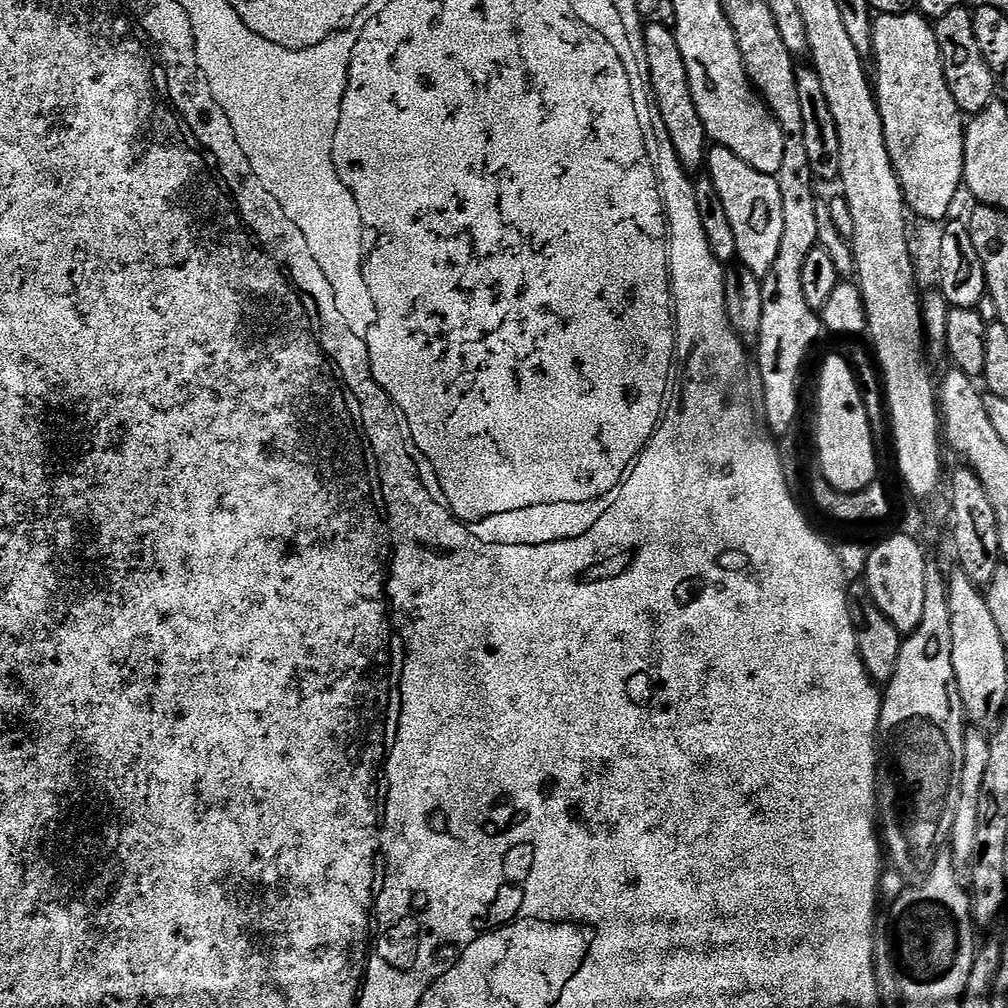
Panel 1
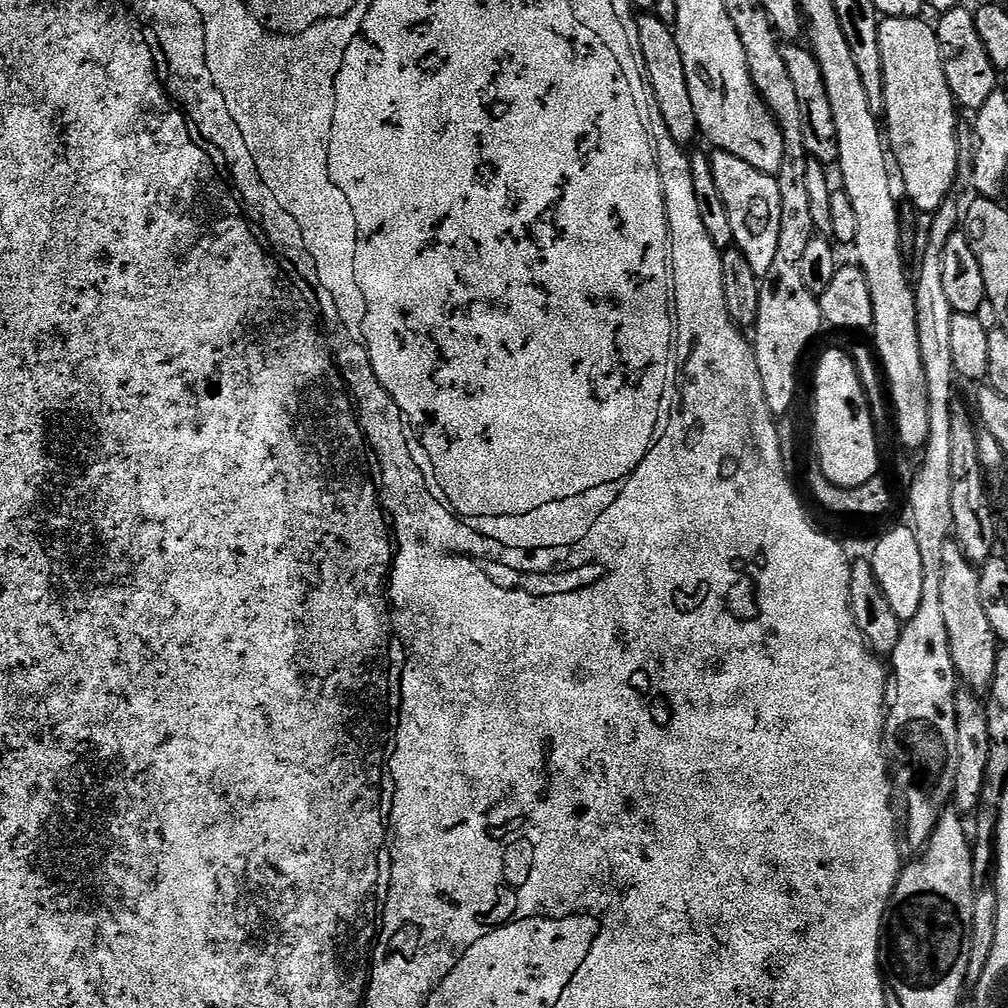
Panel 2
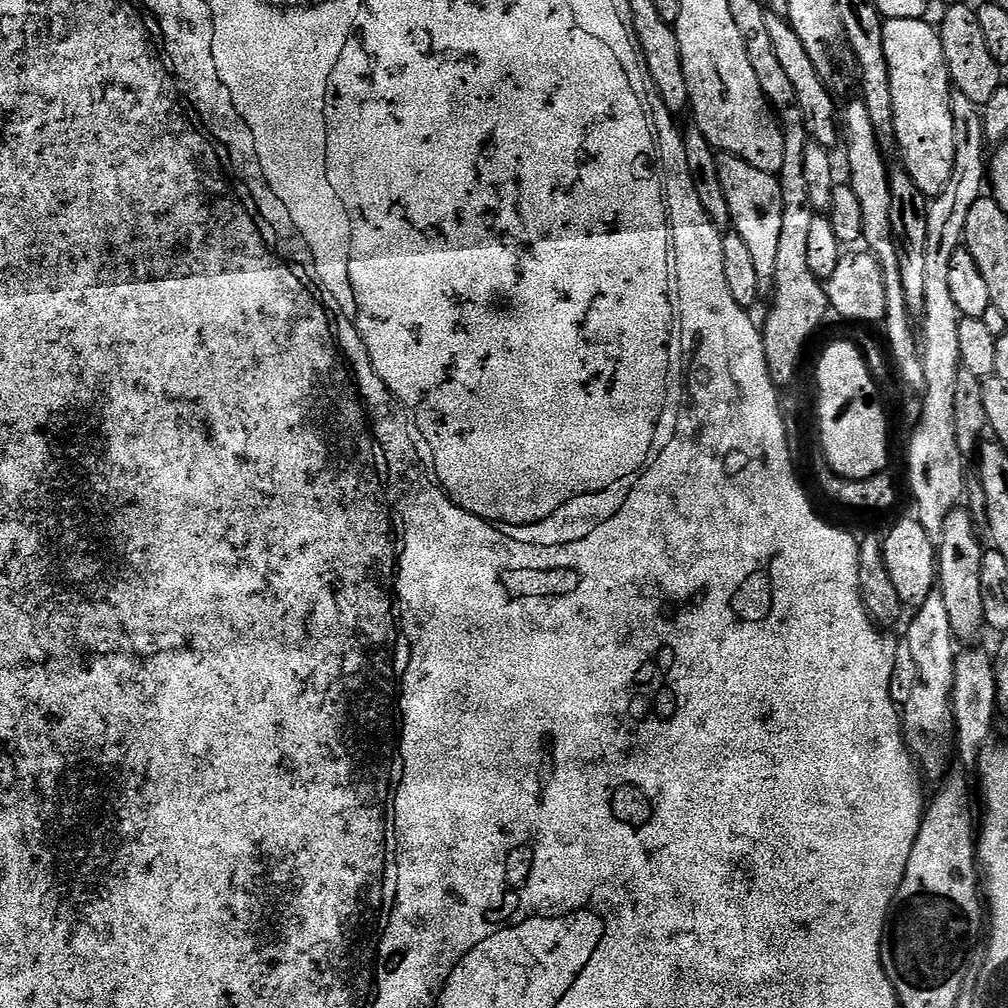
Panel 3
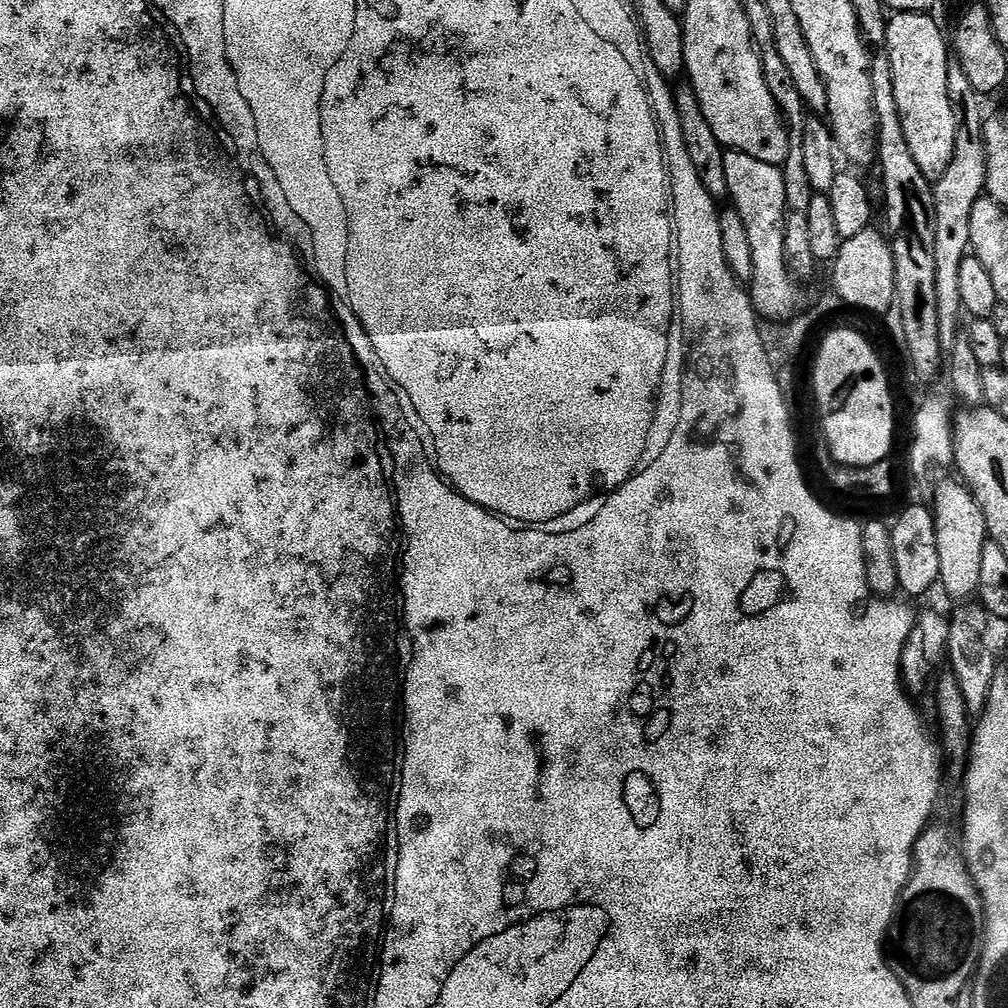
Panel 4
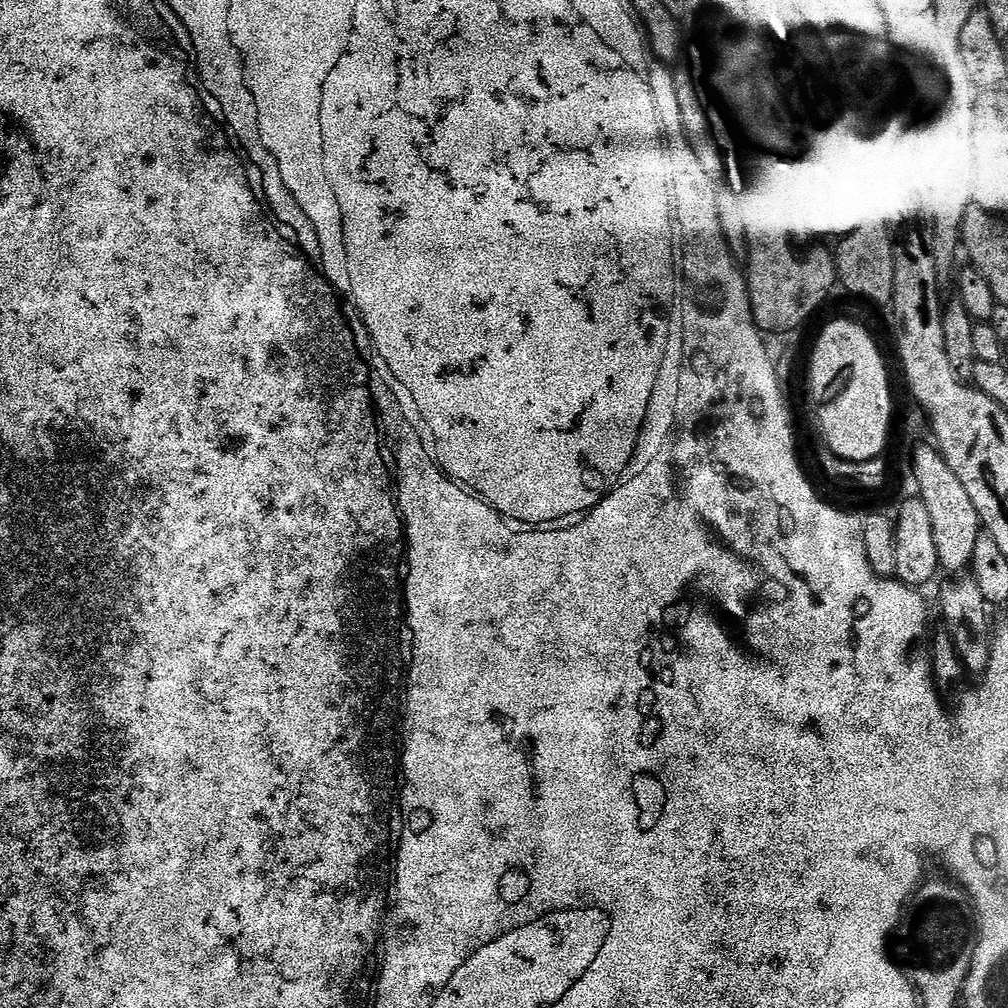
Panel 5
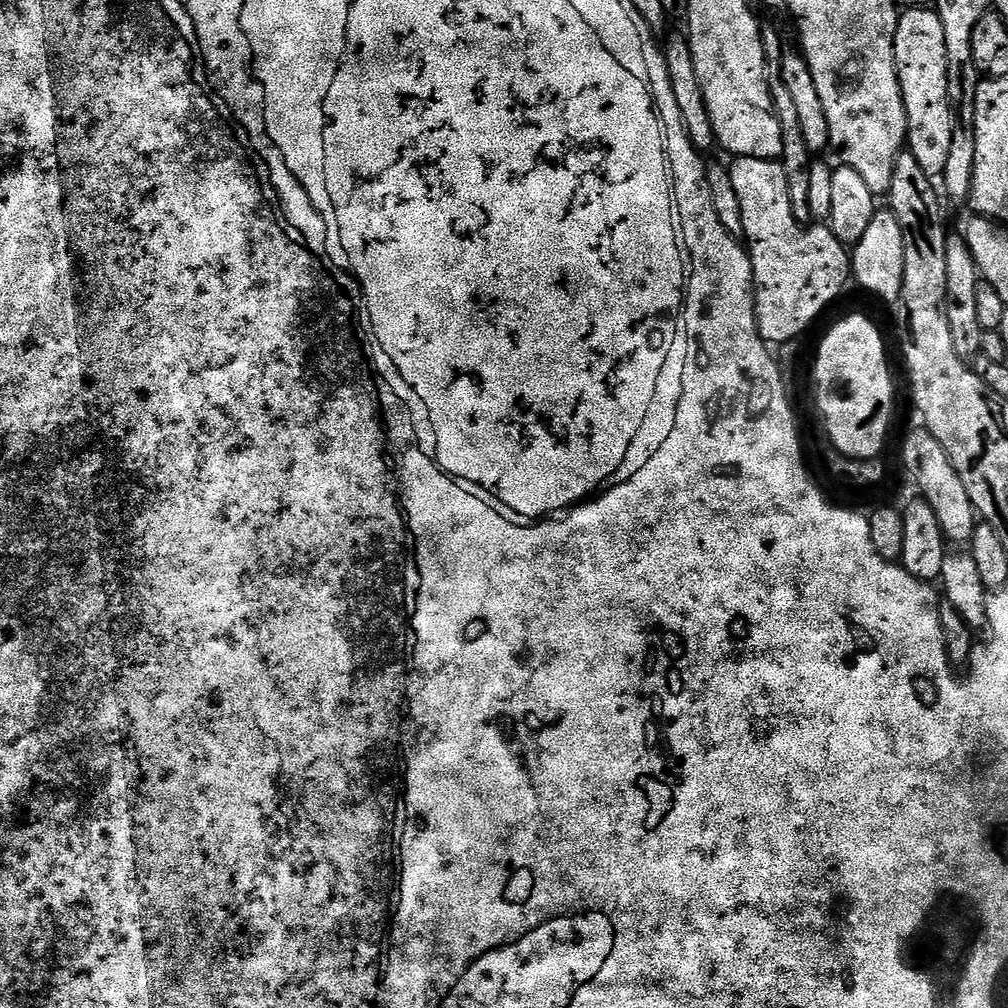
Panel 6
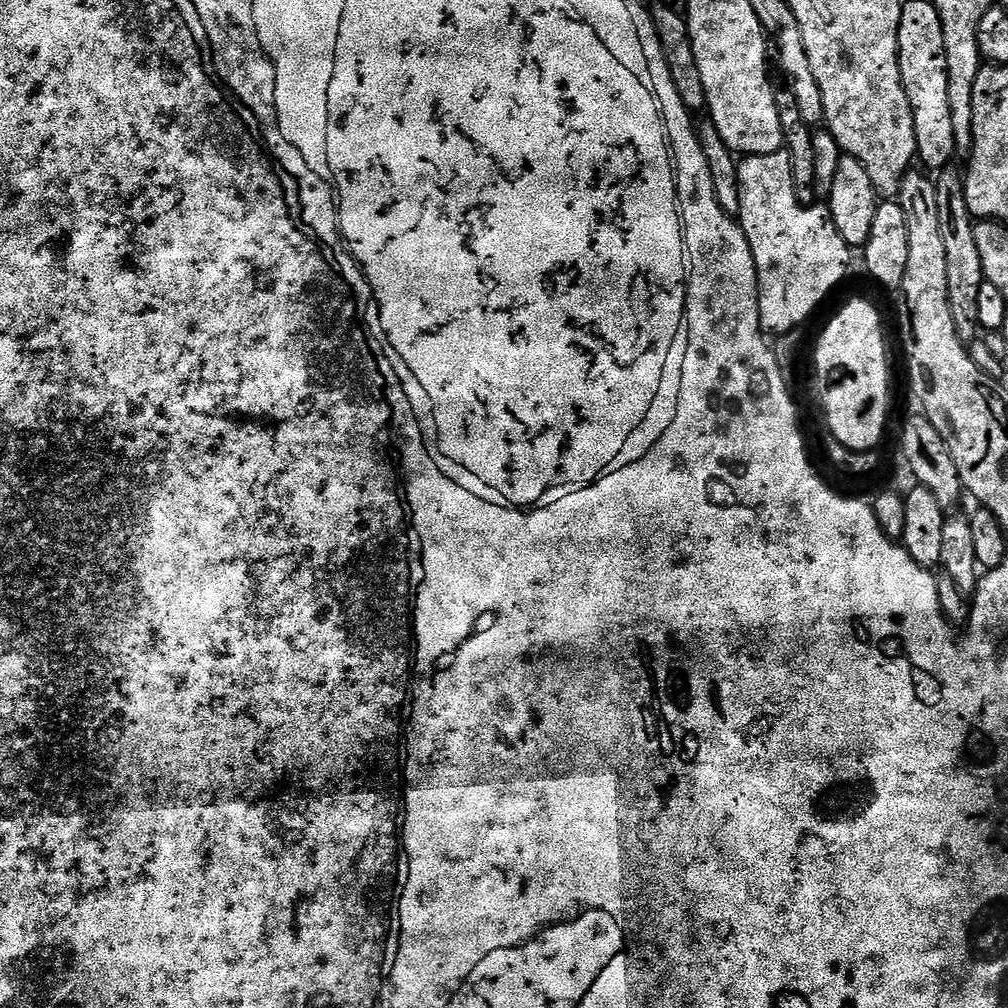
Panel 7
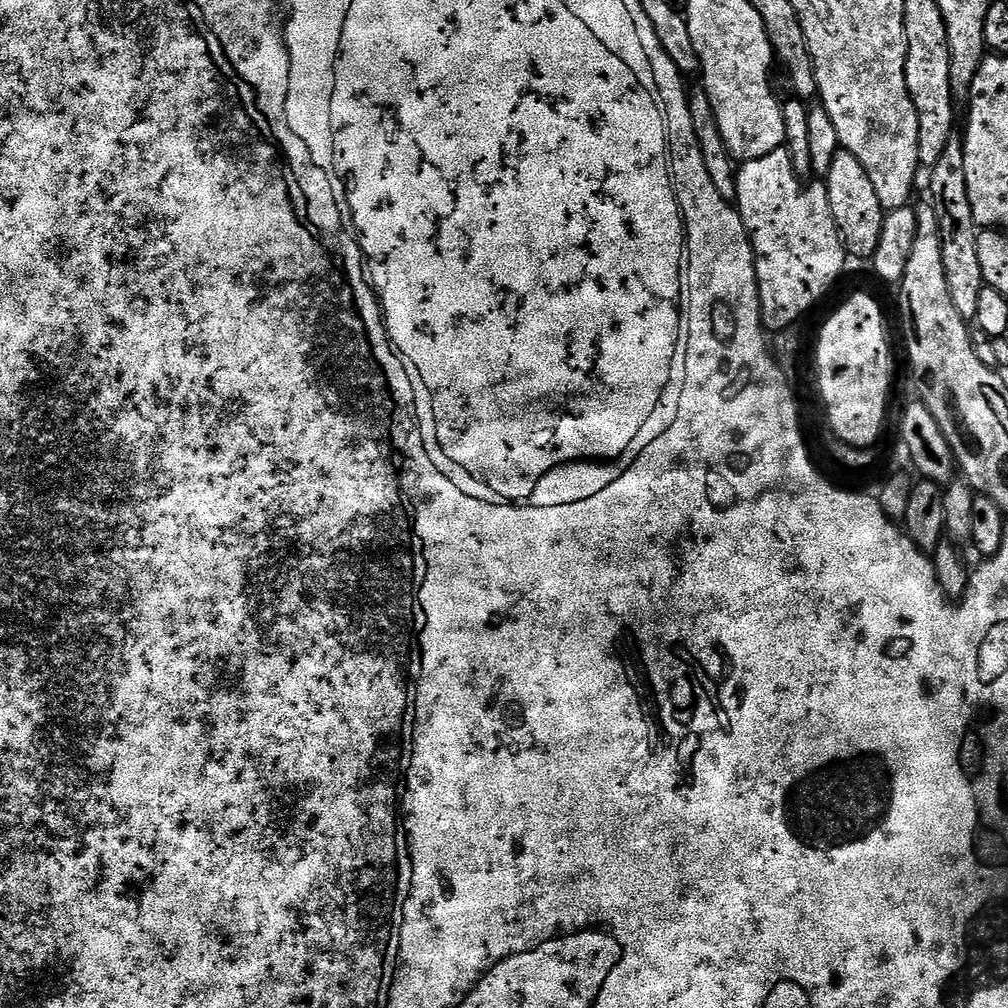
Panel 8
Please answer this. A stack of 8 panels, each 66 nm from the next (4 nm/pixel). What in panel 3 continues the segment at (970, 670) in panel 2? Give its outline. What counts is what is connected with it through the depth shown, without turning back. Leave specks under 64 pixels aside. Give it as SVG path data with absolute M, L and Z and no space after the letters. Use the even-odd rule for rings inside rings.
M957 506L946 518L938 537L938 591L946 602L946 615L950 617L953 637L957 641L972 642L980 631L985 631L982 610L982 558L985 549L980 548L976 537L977 523L971 511Z

